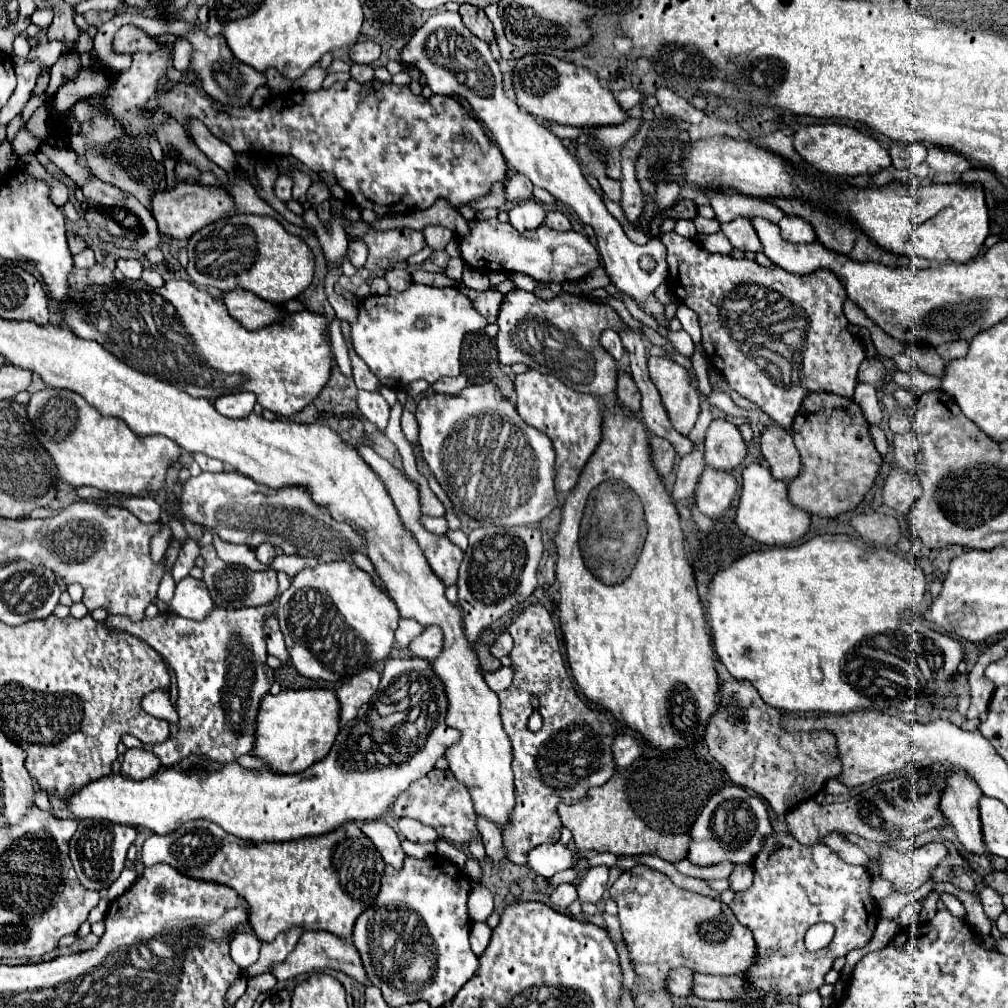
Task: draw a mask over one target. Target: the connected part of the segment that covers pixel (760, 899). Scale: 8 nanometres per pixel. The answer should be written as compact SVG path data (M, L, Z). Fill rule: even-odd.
M774 832L772 838L768 838L768 842L764 844L760 858L756 858L752 866L754 866L754 884L744 892L736 892L736 898L730 904L730 908L736 920L754 934L756 944L760 946L760 954L764 952L764 958L756 962L752 970L746 972L752 974L752 982L756 982L760 990L776 990L780 998L798 996L802 992L816 990L824 984L824 974L832 968L832 962L838 956L846 956L850 950L864 948L870 942L878 924L878 908L874 904L874 898L868 894L868 886L872 878L866 868L846 864L826 844L802 846L788 832ZM818 922L836 924L836 936L826 948L810 952L804 946L804 936L810 924L818 924Z

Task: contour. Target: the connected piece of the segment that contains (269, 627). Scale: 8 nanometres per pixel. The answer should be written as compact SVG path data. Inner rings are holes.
M268 618L268 622L266 622L266 644L268 644L270 656L276 656L278 660L288 662L288 650L284 646L284 638L282 638L276 618Z

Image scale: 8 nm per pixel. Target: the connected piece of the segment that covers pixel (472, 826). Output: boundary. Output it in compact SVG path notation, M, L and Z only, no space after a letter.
M434 768L424 778L412 782L412 786L392 802L392 812L396 818L408 816L408 818L414 818L426 826L432 826L440 838L448 838L450 842L460 844L460 846L468 844L472 836L478 836L476 812L474 812L472 798L468 794L466 786L456 782L456 778L452 778L450 770Z

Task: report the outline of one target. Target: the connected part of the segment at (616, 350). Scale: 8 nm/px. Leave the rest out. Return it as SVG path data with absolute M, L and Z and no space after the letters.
M606 330L602 332L600 336L600 346L618 362L624 354L624 346L622 346L622 340L620 340L620 334L614 332L614 330Z

